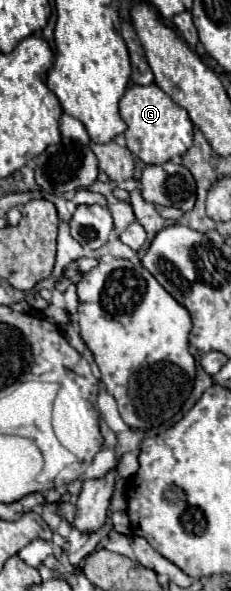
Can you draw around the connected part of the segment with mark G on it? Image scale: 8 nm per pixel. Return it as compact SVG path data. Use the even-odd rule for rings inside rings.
M131 85L119 101L121 117L127 123L125 139L133 155L147 165L161 165L175 155L183 155L193 145L193 123L183 107L179 107L163 89L153 85Z

